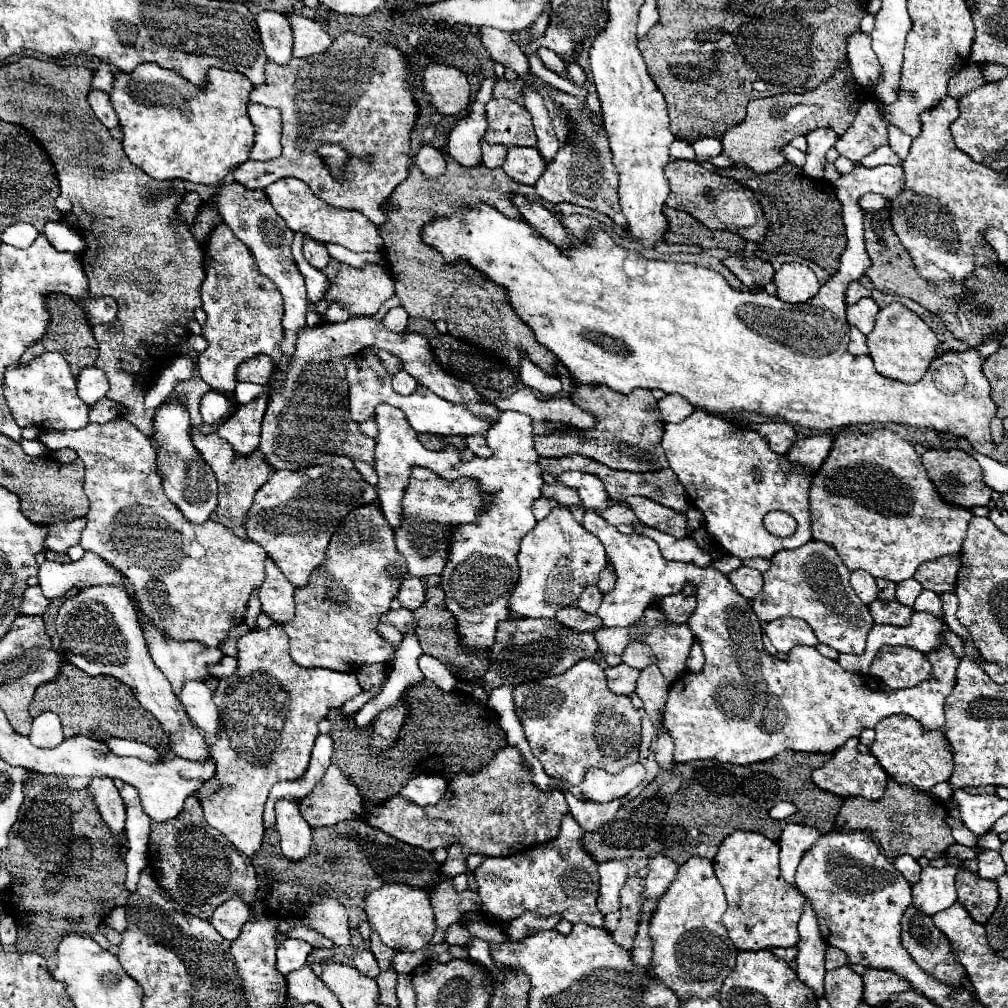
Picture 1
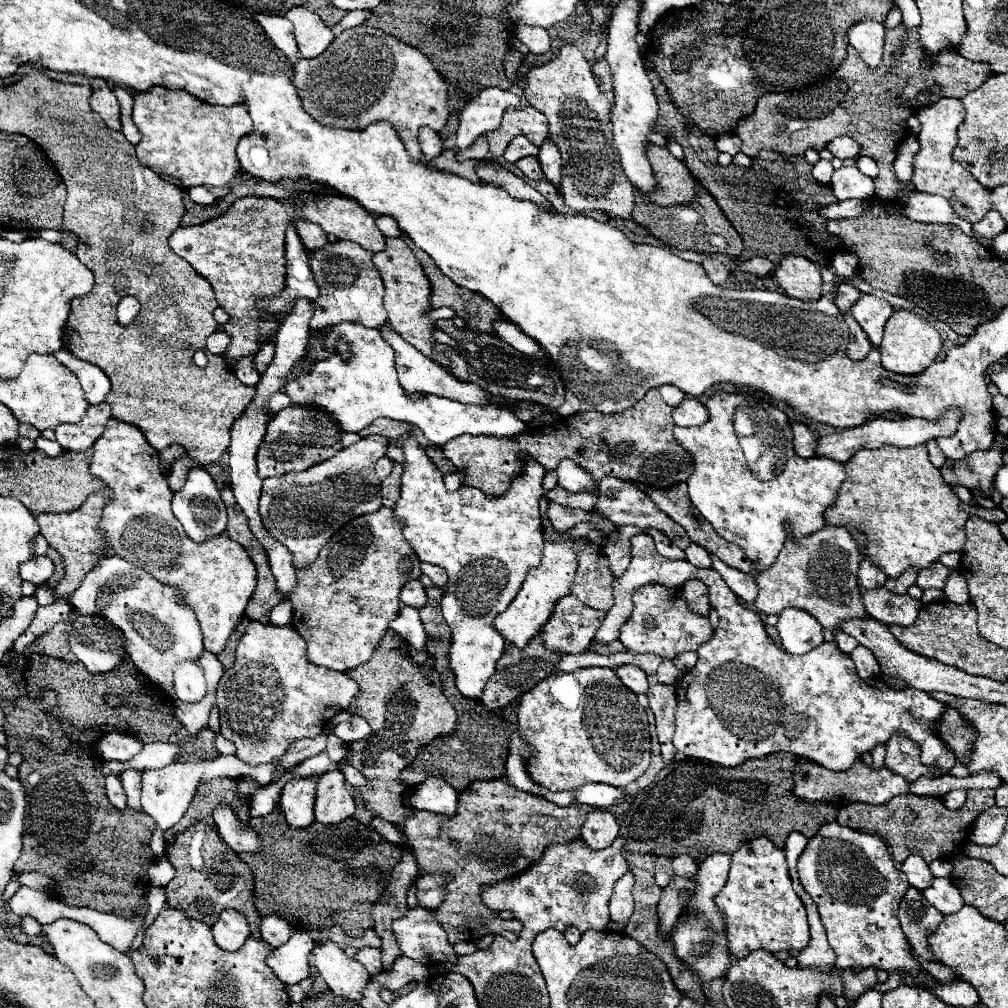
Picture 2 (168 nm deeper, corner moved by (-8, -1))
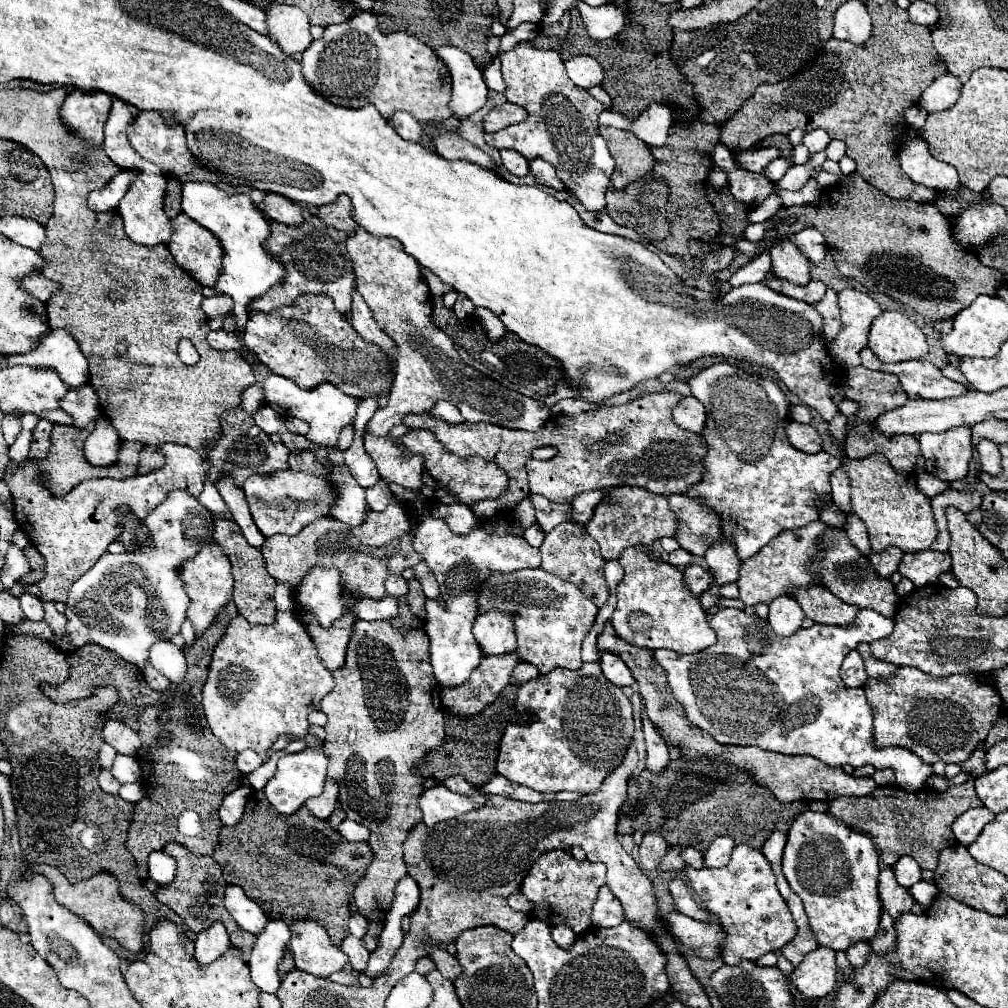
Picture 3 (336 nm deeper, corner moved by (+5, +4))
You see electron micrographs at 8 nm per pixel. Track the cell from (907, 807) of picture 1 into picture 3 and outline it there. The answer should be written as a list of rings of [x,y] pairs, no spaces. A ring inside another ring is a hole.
[[[967,780],[959,786],[949,786],[945,792],[937,792],[933,788],[921,788],[917,792],[907,794],[905,790],[899,790],[899,786],[879,788],[869,796],[863,798],[835,798],[829,802],[829,814],[847,824],[849,828],[855,828],[859,832],[865,832],[873,838],[875,846],[881,852],[881,858],[885,864],[893,866],[897,858],[903,854],[917,860],[921,868],[935,870],[939,852],[947,846],[957,844],[955,836],[951,832],[951,826],[957,816],[961,816],[971,806],[981,806],[973,782]]]

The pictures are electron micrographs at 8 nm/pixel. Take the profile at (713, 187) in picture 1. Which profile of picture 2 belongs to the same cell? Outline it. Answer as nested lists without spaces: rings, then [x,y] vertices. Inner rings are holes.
[[[648,145],[646,155],[656,175],[656,189],[644,195],[644,199],[656,205],[688,203],[694,199],[694,187],[698,183],[680,159],[672,157],[666,147],[658,145]]]

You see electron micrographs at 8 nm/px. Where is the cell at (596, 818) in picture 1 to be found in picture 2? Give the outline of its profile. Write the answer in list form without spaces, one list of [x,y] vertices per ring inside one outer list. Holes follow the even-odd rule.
[[[592,811],[582,827],[582,841],[594,849],[606,849],[618,837],[618,821],[604,811]]]

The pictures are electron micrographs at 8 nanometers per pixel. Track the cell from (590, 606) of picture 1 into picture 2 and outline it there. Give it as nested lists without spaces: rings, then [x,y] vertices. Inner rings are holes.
[[[580,537],[574,547],[578,555],[578,567],[572,581],[572,593],[588,607],[602,609],[614,605],[612,597],[612,571],[602,547],[594,545],[586,537]]]

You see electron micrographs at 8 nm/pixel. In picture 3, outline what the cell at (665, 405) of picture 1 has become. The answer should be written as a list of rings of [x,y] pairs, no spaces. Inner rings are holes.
[[[693,396],[679,400],[679,406],[675,406],[673,410],[673,422],[683,430],[699,434],[699,430],[703,430],[703,424],[705,424],[703,404],[699,404],[697,398]]]

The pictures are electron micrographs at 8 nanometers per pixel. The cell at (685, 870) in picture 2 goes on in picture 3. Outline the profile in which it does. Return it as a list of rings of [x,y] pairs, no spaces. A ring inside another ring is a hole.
[[[683,848],[681,850],[681,854],[683,854],[683,862],[687,864],[687,866],[691,866],[691,868],[703,868],[703,854],[699,852],[699,850],[695,850],[695,848]]]

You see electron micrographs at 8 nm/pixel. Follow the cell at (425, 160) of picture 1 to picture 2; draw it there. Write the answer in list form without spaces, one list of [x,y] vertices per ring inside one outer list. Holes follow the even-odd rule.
[[[420,127],[418,143],[420,143],[420,149],[422,149],[426,159],[436,159],[442,153],[442,139],[440,139],[440,135],[436,131],[428,129],[428,127]]]

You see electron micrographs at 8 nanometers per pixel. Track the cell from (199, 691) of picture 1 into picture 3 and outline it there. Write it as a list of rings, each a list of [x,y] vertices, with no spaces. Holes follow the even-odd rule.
[[[173,642],[153,644],[149,660],[155,666],[155,670],[159,670],[161,674],[167,674],[167,678],[171,678],[171,684],[183,684],[183,678],[187,672],[187,662],[185,662],[183,650],[177,648]]]

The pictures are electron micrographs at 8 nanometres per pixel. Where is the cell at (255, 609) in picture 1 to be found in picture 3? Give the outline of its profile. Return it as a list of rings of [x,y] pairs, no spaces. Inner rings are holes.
[[[217,516],[215,518],[215,532],[213,532],[215,542],[227,552],[231,564],[233,564],[233,578],[235,578],[235,592],[233,592],[233,600],[237,604],[237,610],[243,618],[247,618],[251,624],[273,624],[275,622],[275,600],[273,600],[273,592],[275,592],[275,580],[267,574],[265,570],[265,562],[263,562],[263,554],[259,554],[261,550],[253,548],[241,534],[239,526],[235,526],[233,518],[223,518]]]

